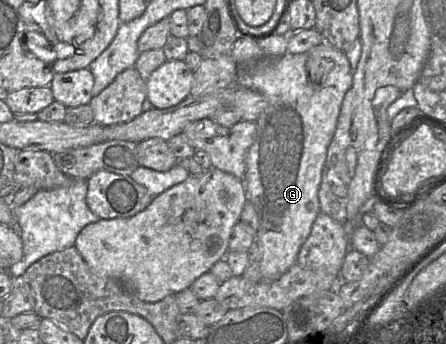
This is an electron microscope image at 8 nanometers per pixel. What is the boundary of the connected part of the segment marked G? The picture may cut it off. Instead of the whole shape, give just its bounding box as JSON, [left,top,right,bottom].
[230,35,353,281]

